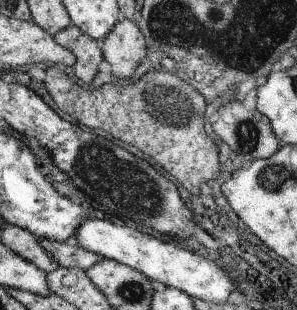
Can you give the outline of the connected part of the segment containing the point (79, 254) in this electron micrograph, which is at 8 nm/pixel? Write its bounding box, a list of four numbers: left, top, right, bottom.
[39,239,103,270]

